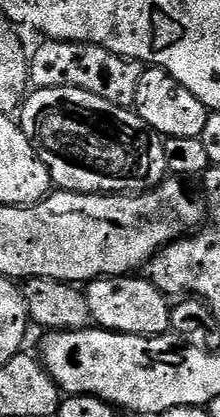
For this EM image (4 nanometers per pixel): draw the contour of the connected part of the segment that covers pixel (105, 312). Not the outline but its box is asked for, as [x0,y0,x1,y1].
[84,274,170,335]

